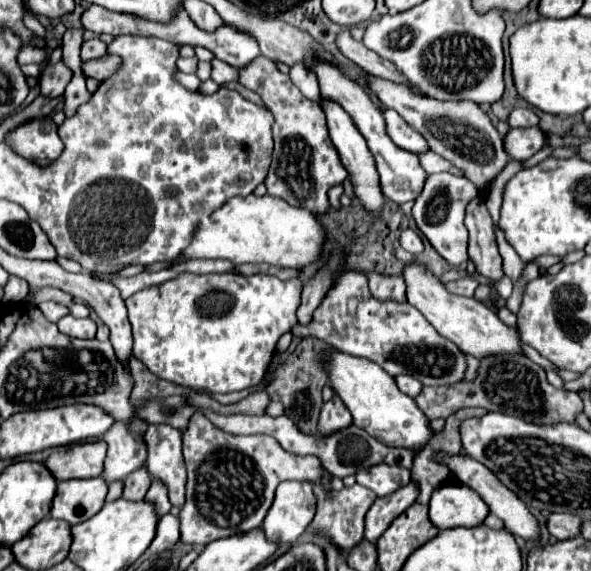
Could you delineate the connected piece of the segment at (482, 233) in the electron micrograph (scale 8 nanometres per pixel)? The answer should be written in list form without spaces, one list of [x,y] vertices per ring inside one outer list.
[[[479,196],[467,204],[465,228],[469,230],[469,258],[475,262],[477,272],[481,276],[501,280],[503,260],[495,244],[495,224]]]

